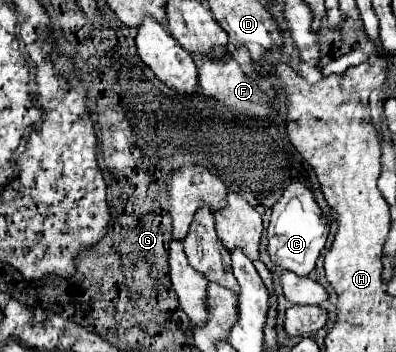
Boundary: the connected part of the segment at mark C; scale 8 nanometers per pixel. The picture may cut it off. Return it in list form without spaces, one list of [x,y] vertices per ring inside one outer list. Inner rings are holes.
[[[292,182],[284,190],[280,200],[272,206],[272,218],[268,226],[268,256],[276,266],[284,270],[290,270],[298,276],[308,276],[314,270],[316,260],[326,246],[328,232],[328,220],[318,208],[312,192],[304,184]]]

